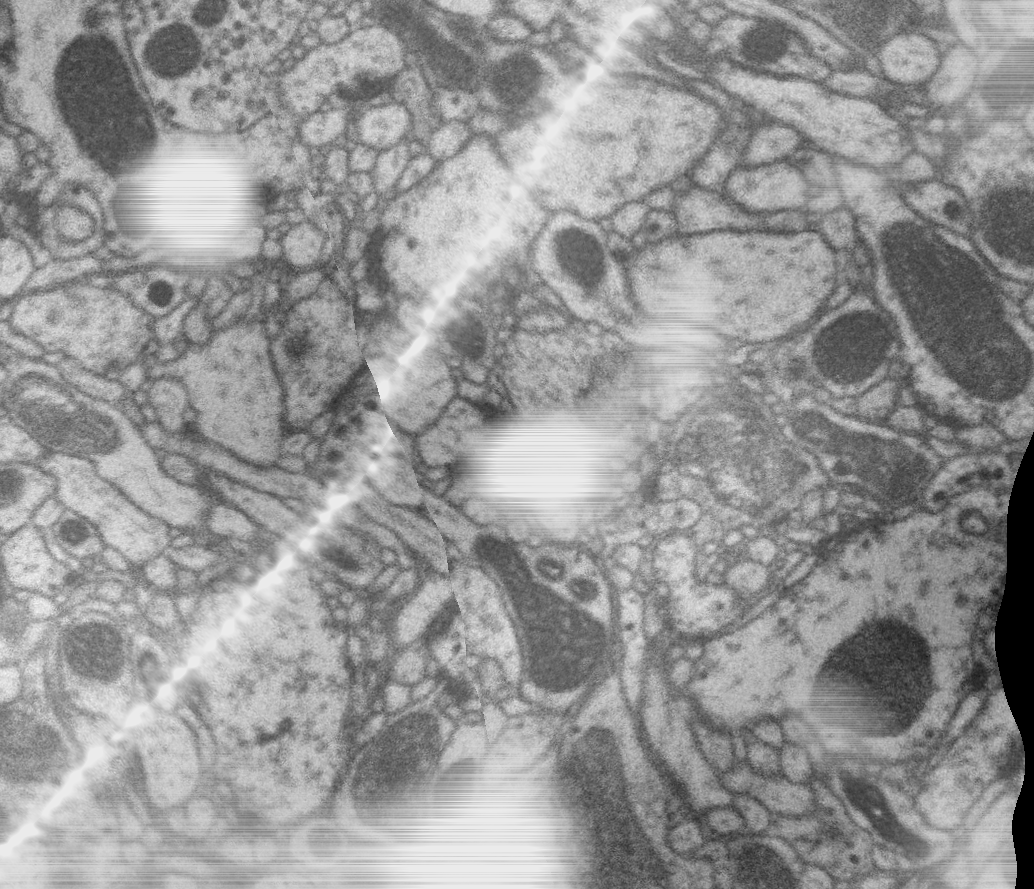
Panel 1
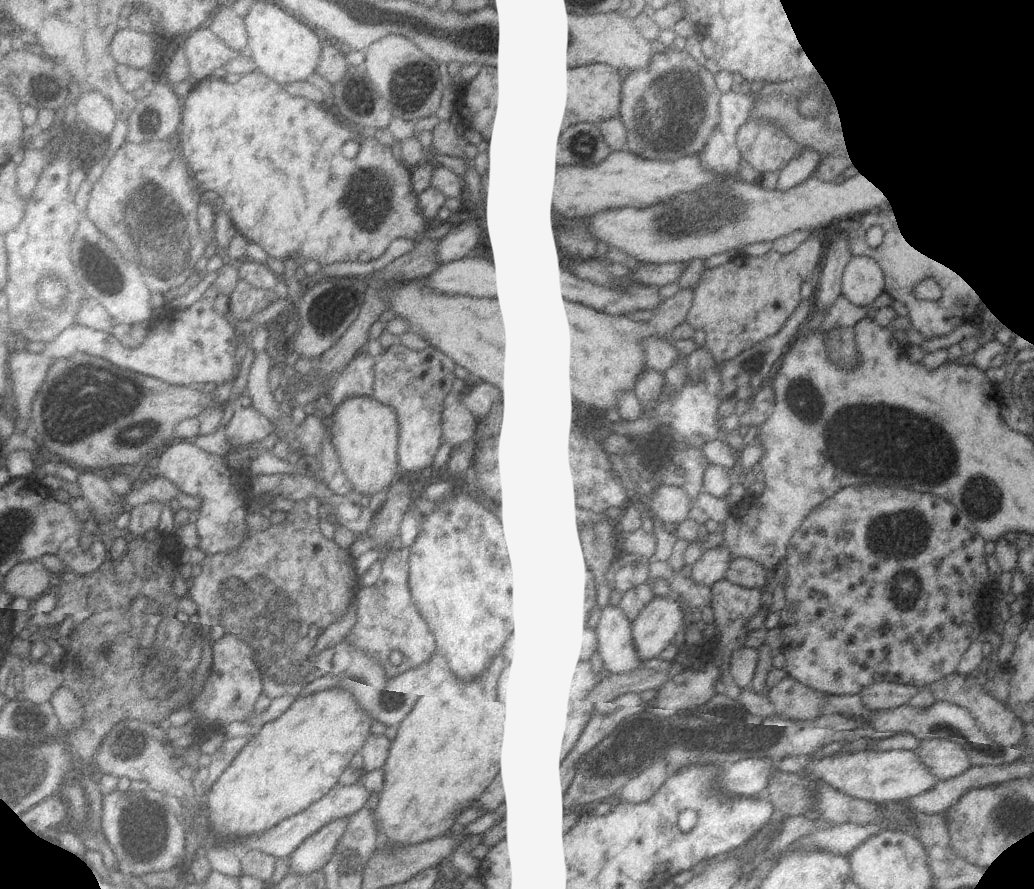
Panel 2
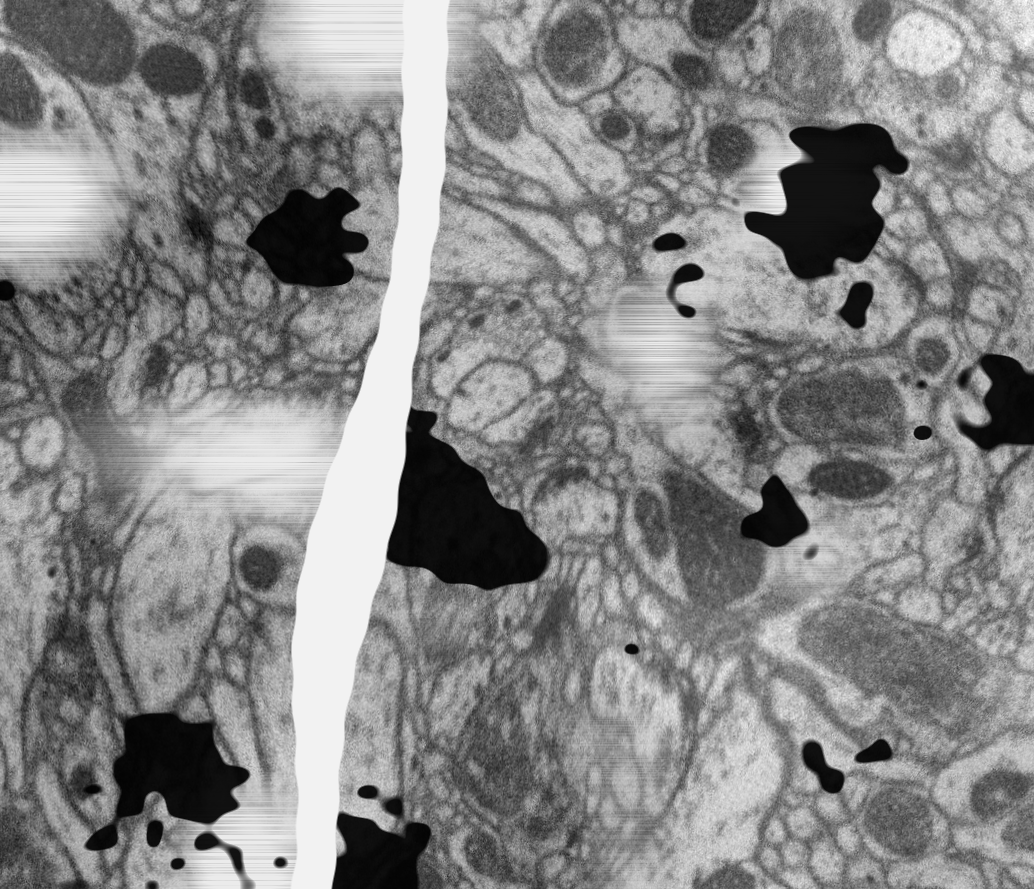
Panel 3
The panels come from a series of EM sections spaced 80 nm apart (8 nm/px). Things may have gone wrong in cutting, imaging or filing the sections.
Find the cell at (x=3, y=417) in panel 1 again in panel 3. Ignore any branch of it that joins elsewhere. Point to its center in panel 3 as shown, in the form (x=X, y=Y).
(x=511, y=40)

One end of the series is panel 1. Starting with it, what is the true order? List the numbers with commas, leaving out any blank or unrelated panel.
1, 3, 2

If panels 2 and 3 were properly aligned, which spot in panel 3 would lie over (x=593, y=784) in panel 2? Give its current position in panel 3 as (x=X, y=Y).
(x=100, y=520)

